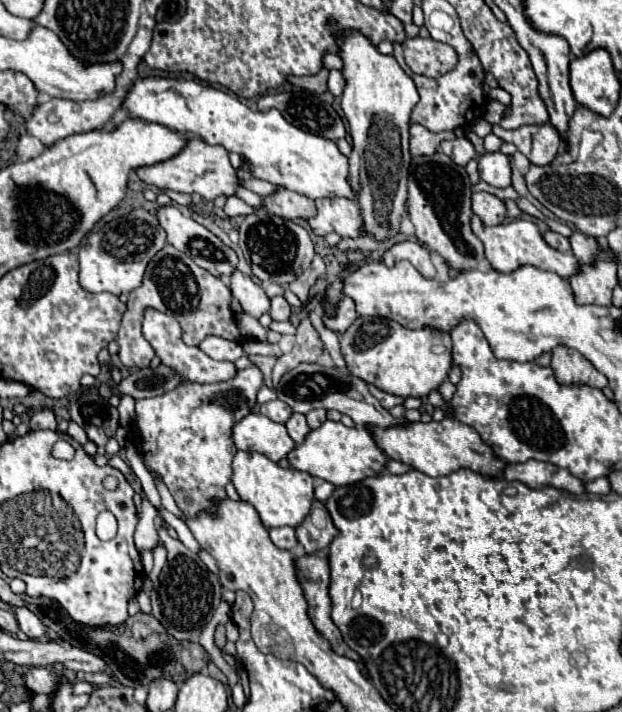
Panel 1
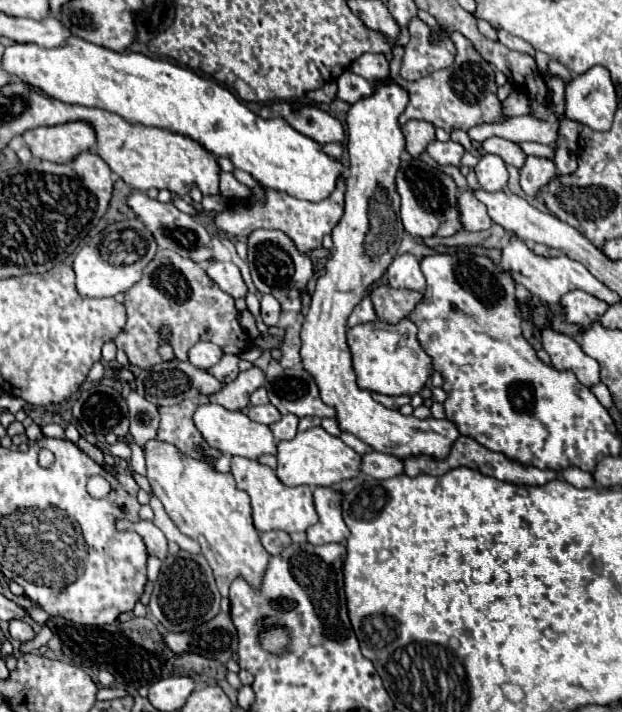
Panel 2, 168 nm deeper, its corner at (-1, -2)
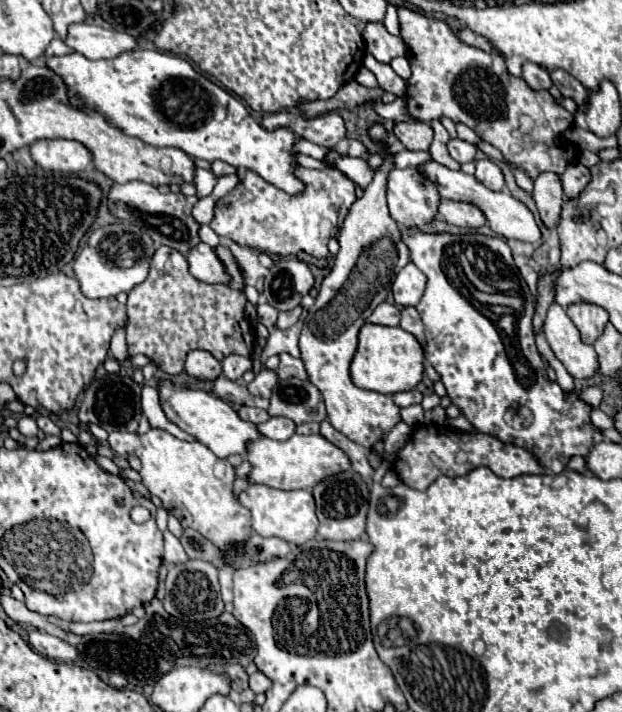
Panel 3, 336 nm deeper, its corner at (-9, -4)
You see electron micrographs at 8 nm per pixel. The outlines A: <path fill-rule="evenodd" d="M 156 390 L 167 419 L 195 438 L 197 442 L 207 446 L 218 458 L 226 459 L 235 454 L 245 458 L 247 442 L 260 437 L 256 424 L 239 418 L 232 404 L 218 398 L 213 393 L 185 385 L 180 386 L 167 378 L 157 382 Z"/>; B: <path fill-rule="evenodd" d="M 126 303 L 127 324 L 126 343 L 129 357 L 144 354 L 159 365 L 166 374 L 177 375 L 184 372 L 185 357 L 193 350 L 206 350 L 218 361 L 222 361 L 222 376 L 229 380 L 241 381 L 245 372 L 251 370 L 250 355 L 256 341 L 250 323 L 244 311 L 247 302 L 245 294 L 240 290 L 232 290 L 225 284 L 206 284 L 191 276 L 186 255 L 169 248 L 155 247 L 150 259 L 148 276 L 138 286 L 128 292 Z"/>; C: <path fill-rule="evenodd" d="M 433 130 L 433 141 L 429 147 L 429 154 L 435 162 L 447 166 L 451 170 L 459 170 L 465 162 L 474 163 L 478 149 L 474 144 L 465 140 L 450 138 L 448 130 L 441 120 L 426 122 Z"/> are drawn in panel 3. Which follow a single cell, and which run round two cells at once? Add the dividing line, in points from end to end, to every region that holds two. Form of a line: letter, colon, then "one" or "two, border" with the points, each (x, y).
A: one
B: two, border (249, 357), (231, 353), (221, 360)
C: two, border (450, 138), (446, 142), (447, 151), (461, 164)

